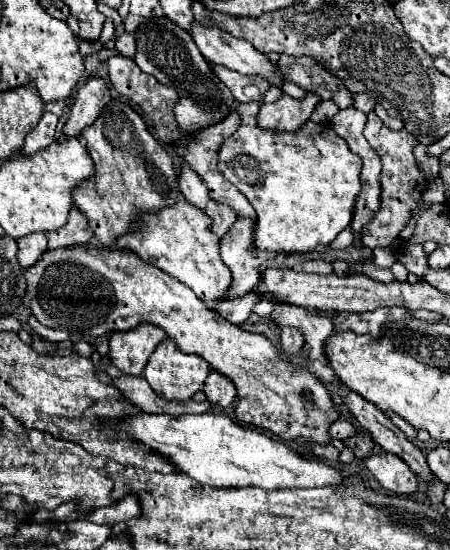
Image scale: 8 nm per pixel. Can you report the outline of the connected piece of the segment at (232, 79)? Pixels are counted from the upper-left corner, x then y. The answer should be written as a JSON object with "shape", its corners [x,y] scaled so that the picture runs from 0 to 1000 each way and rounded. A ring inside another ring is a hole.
{"shape":[[[469,115],[469,125],[473,133],[482,136],[482,144],[509,158],[518,180],[527,187],[558,187],[558,184],[580,184],[584,169],[602,158],[598,147],[589,144],[576,144],[576,140],[544,140],[544,136],[531,136],[527,129],[513,129],[513,125],[500,125],[491,118],[473,118]]]}

